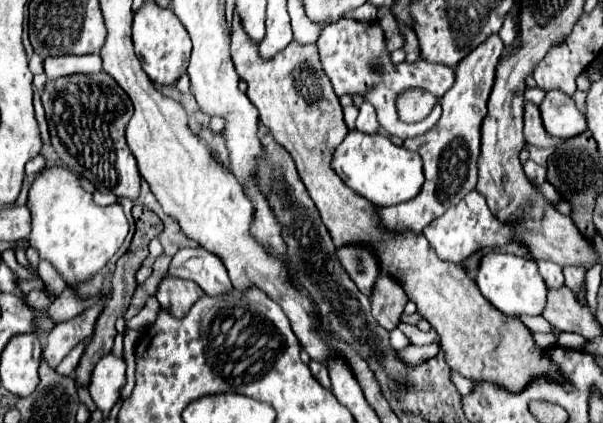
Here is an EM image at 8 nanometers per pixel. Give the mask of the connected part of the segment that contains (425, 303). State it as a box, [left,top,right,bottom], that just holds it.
[231,19,563,393]

